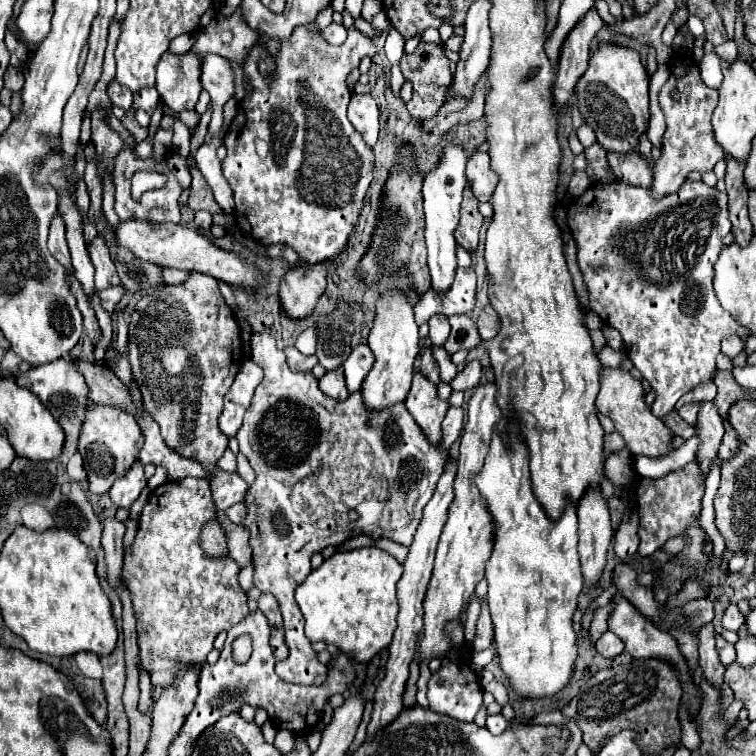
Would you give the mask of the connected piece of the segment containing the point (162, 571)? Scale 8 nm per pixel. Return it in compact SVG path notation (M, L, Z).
M185 478L177 482L165 482L151 492L149 502L139 518L139 532L135 536L135 542L131 548L125 548L123 580L129 588L137 618L141 668L149 672L155 688L169 688L179 670L191 668L195 664L203 666L207 654L213 650L215 636L221 630L229 630L249 614L247 594L237 584L241 566L231 556L209 558L201 548L201 528L209 520L215 520L215 516L217 508L211 498L209 480Z

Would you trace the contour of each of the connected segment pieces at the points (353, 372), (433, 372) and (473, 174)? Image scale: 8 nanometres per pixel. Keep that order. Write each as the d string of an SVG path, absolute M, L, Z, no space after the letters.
M367 344L353 346L349 358L343 364L349 392L357 392L361 388L361 382L365 380L365 376L369 374L369 370L373 366L373 360L375 360L375 356Z
M427 348L427 350L423 352L423 358L421 358L421 364L419 364L419 370L421 370L421 374L425 374L431 382L435 382L435 384L441 382L441 378L439 378L439 366L437 366L437 360L433 358L431 348Z
M475 152L467 162L467 180L479 202L489 202L493 188L497 186L497 176L489 166L487 152Z

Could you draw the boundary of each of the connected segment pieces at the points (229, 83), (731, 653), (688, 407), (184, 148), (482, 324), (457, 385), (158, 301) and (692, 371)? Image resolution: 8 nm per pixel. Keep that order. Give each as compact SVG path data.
M205 54L201 64L201 84L211 94L213 118L209 124L209 134L221 138L223 128L223 104L235 94L233 72L229 62L219 54Z
M715 636L715 640L717 640L717 652L719 652L719 658L721 658L721 662L725 664L725 666L729 666L733 660L735 660L735 648L733 648L733 644L729 644L723 636Z
M693 402L693 404L685 404L685 406L679 410L679 416L681 416L687 424L695 426L695 424L697 424L697 412L699 412L699 404Z
M175 122L175 134L173 134L173 148L179 156L187 158L189 156L189 140L191 140L191 132L183 122Z
M491 306L483 308L483 312L477 320L477 328L479 328L479 336L483 340L491 340L499 332L499 316Z
M473 360L473 362L469 362L469 364L465 364L465 368L453 378L453 382L449 384L451 386L451 390L461 390L461 392L465 392L465 390L469 390L469 388L475 388L477 384L479 384L479 380L481 380L481 364L477 362L477 360Z
M191 272L183 284L161 286L153 290L151 296L145 296L145 310L135 308L129 318L127 360L141 390L143 406L161 426L161 436L167 446L181 456L199 460L207 470L215 468L229 444L227 436L219 430L217 420L223 412L223 400L235 380L235 372L243 364L241 330L233 310L225 304L219 292L219 280L201 276L201 272Z
M613 180L609 184L593 184L587 188L573 200L567 216L577 242L577 260L589 290L591 310L623 336L629 360L657 392L651 410L663 420L673 412L683 394L699 384L713 382L721 338L727 334L747 336L747 330L723 310L713 292L713 264L723 250L723 234L731 232L727 194L709 188L703 182L685 182L679 192L653 200L651 188L637 188Z

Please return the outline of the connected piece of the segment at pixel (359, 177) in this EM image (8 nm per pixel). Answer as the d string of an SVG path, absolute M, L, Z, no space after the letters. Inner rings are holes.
M315 22L295 28L289 40L279 40L277 54L267 50L269 40L269 36L259 34L259 42L245 56L243 70L247 82L251 84L251 92L241 100L231 128L223 138L227 148L223 176L233 190L233 216L241 232L261 244L285 242L301 258L305 258L303 262L319 264L341 252L347 244L363 208L365 192L373 180L373 150L365 144L365 140L361 140L361 136L357 136L357 130L347 118L351 92L345 86L345 78L351 70L359 68L363 56L373 56L377 48L371 38L355 26L347 30L347 40L341 46L331 46ZM267 58L273 60L275 68L261 74L257 64Z

